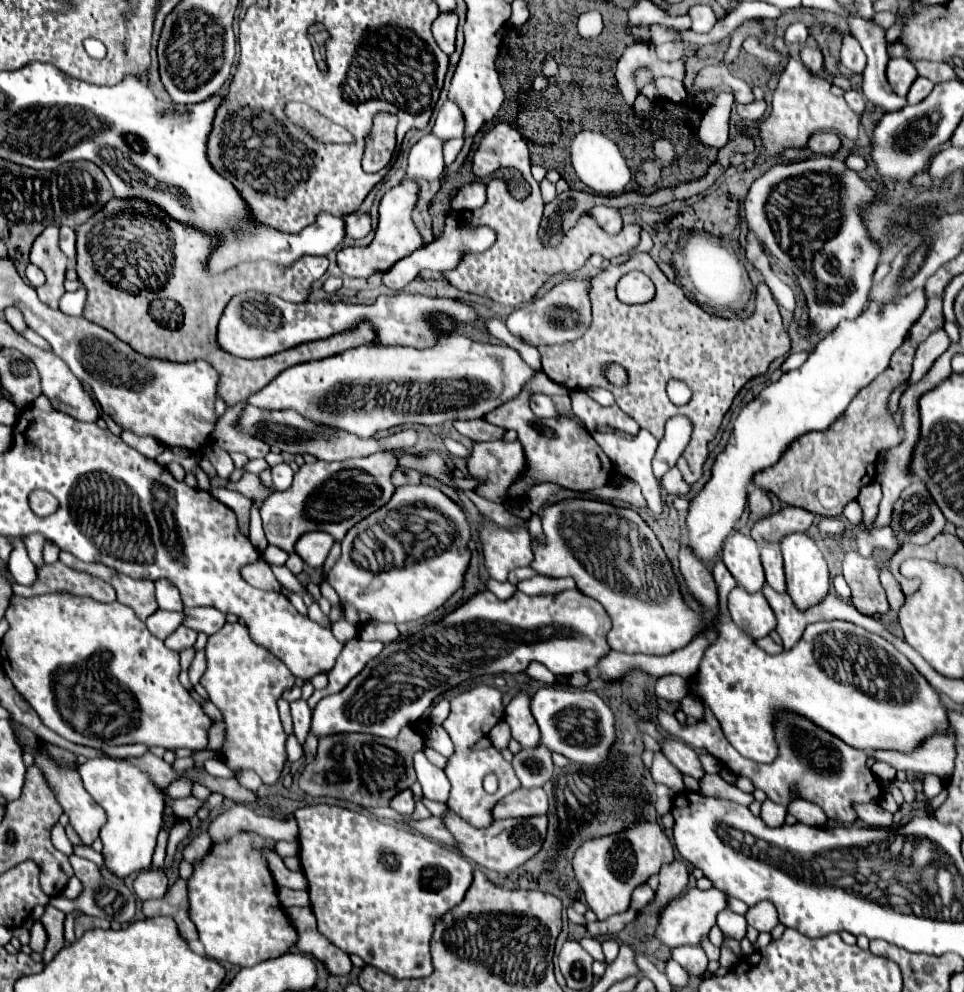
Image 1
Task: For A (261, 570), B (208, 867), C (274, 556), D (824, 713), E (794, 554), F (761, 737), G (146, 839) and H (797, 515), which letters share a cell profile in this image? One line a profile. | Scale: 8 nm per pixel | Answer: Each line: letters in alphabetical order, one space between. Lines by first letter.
A
B
C
D F
E
G
H

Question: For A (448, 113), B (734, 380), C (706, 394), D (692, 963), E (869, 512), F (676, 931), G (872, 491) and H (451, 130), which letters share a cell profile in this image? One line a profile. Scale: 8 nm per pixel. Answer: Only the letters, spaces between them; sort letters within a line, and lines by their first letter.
A H
B C
D
E G
F

